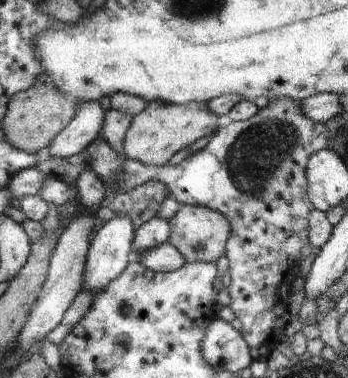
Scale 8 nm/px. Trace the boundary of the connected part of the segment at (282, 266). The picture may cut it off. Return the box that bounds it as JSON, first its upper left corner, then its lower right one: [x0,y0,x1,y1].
[105,97,329,361]

